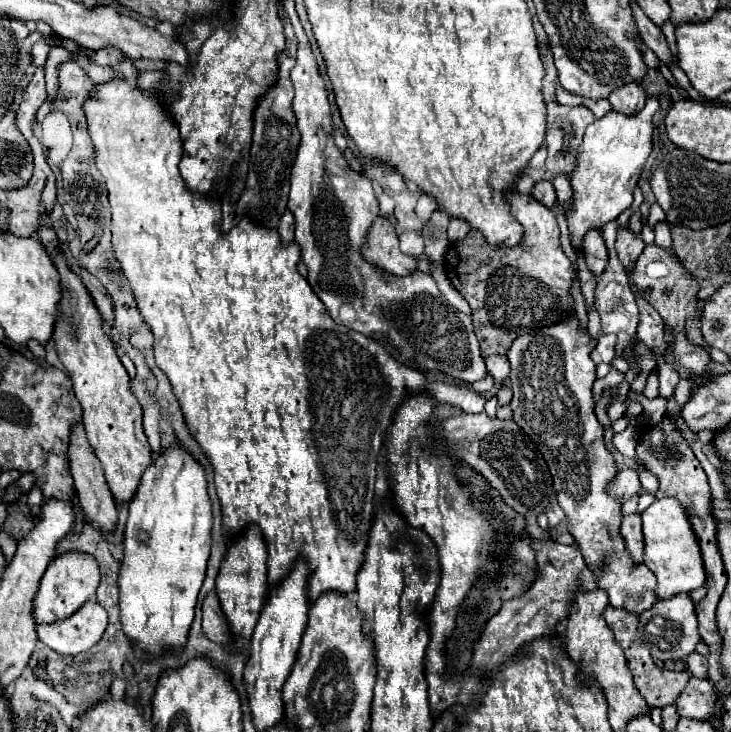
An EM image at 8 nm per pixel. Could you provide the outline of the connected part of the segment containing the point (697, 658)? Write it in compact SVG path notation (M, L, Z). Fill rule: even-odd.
M692 652L686 656L686 666L688 670L698 676L698 678L706 678L706 670L708 670L708 664L706 664L706 658L700 656L698 652Z

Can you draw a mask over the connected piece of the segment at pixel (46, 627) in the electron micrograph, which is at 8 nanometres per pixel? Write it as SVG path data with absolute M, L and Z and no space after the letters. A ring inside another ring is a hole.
M86 602L70 618L56 624L40 624L38 638L62 656L76 656L90 650L104 634L108 614L98 602Z

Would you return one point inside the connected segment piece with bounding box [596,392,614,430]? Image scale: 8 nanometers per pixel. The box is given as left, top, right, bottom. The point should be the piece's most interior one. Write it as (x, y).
(602, 405)

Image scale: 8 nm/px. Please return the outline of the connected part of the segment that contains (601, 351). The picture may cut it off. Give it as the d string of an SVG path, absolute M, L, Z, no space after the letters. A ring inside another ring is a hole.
M604 334L602 338L598 338L598 344L596 344L594 352L590 354L590 358L592 358L596 364L600 364L600 362L612 364L612 358L614 358L614 346L616 346L616 336Z

